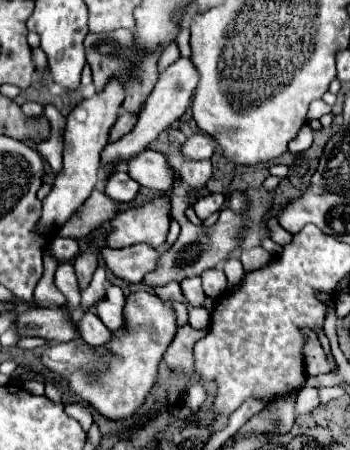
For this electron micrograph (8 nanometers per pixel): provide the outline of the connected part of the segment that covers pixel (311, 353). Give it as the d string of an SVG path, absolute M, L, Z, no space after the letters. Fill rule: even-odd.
M303 330L305 336L305 346L303 346L303 364L309 376L317 376L317 374L325 374L333 370L333 364L329 362L325 350L321 348L317 336L311 330Z

